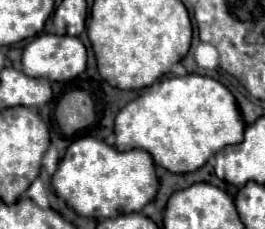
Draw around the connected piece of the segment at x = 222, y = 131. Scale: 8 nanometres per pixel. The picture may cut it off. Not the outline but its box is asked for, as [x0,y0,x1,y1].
[114,74,246,174]

